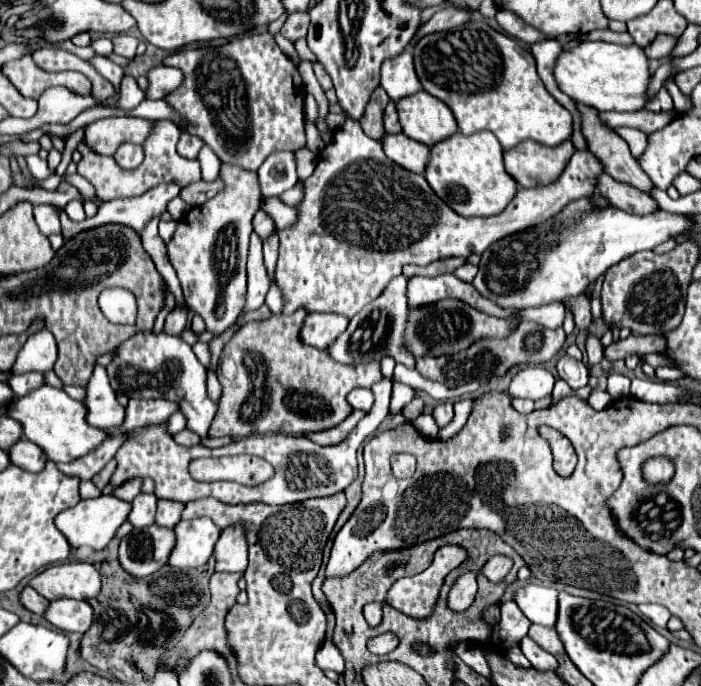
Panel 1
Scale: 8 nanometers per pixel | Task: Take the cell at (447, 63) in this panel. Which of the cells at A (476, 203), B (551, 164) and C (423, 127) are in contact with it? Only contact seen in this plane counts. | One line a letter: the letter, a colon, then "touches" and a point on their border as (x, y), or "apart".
A: touches (481, 130)
B: touches (537, 142)
C: touches (445, 105)

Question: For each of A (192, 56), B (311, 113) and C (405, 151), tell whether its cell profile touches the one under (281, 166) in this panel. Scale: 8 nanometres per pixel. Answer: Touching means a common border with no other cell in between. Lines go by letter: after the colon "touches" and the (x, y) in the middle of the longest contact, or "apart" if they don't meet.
A: touches (272, 153)
B: apart
C: apart

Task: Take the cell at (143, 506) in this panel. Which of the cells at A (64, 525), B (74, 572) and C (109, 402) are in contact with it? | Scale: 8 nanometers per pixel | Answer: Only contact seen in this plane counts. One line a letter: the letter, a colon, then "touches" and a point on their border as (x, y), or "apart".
A: touches (129, 511)
B: apart
C: apart

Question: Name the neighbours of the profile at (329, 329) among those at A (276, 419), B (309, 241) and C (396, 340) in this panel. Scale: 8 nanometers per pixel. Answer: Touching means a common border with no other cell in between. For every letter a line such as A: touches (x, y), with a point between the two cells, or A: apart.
A: touches (303, 342)
B: touches (329, 314)
C: touches (338, 335)

